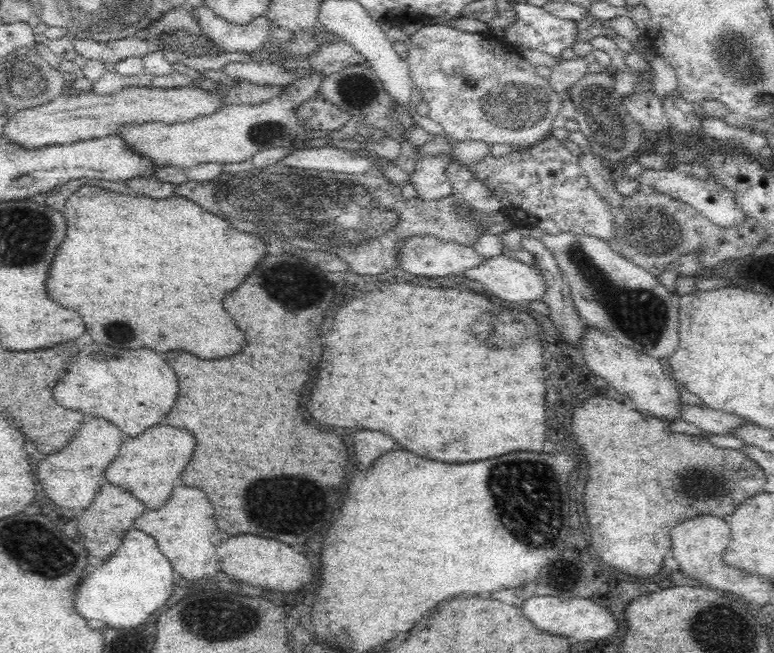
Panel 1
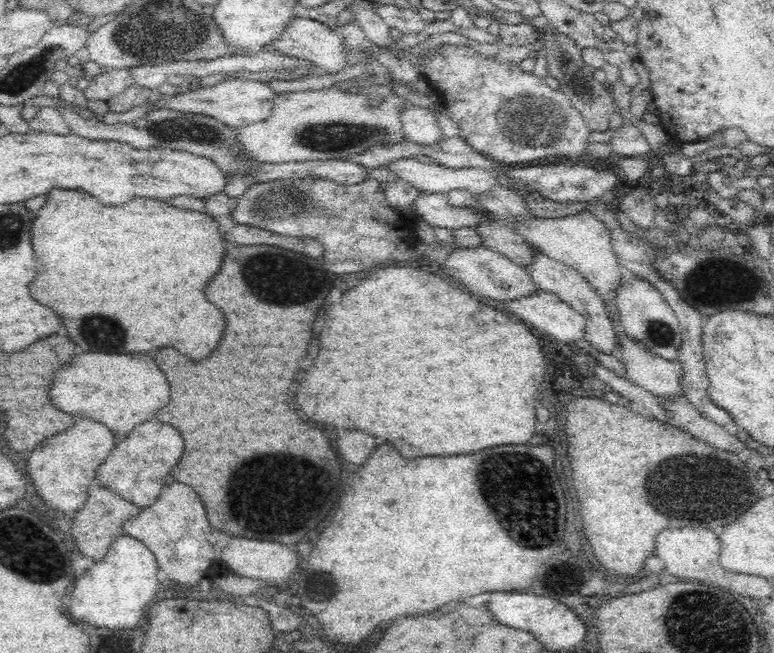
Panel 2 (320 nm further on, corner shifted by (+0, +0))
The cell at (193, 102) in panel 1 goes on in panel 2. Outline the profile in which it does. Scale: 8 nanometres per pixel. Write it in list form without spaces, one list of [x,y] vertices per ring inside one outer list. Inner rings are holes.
[[[237,78],[232,80],[225,79],[214,86],[204,86],[183,94],[166,96],[166,99],[157,102],[151,110],[171,108],[172,110],[182,112],[184,115],[203,114],[239,129],[268,118],[272,114],[274,99],[278,95],[270,87],[269,83],[265,81]]]

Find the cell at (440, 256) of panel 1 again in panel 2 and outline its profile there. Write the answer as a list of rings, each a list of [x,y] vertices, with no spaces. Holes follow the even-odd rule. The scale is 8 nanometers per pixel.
[[[482,246],[460,249],[456,248],[443,263],[449,276],[458,278],[472,294],[486,296],[498,302],[513,301],[542,291],[532,280],[524,267],[514,264],[506,256]]]

